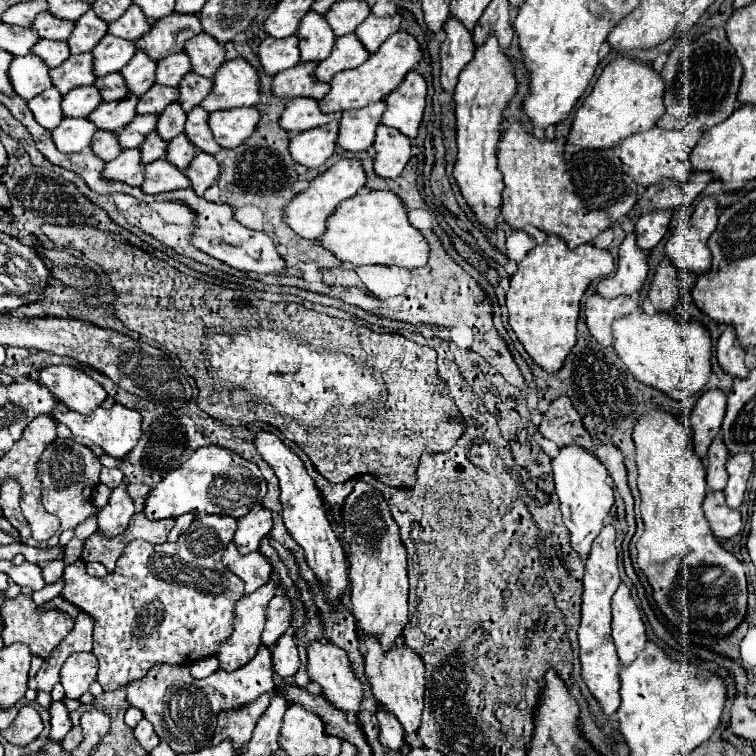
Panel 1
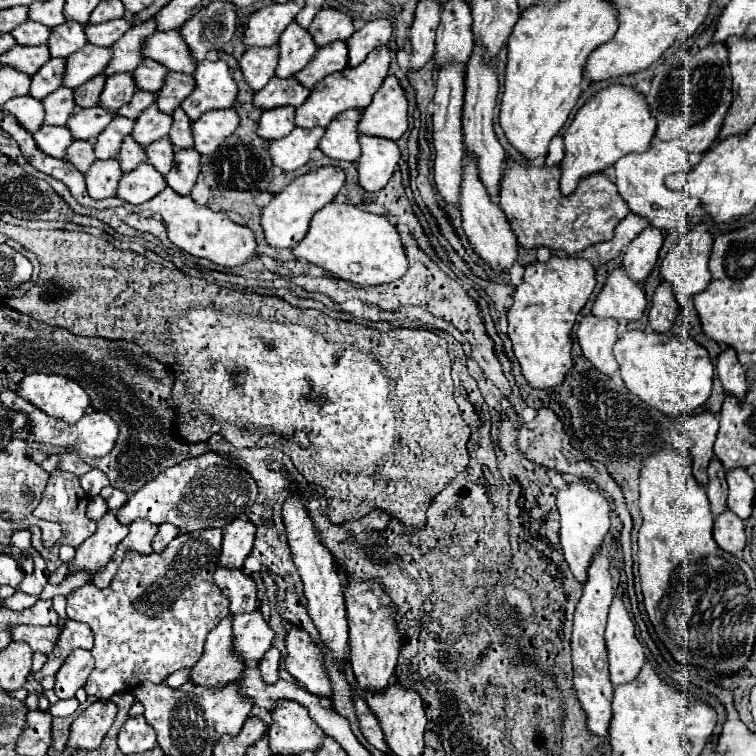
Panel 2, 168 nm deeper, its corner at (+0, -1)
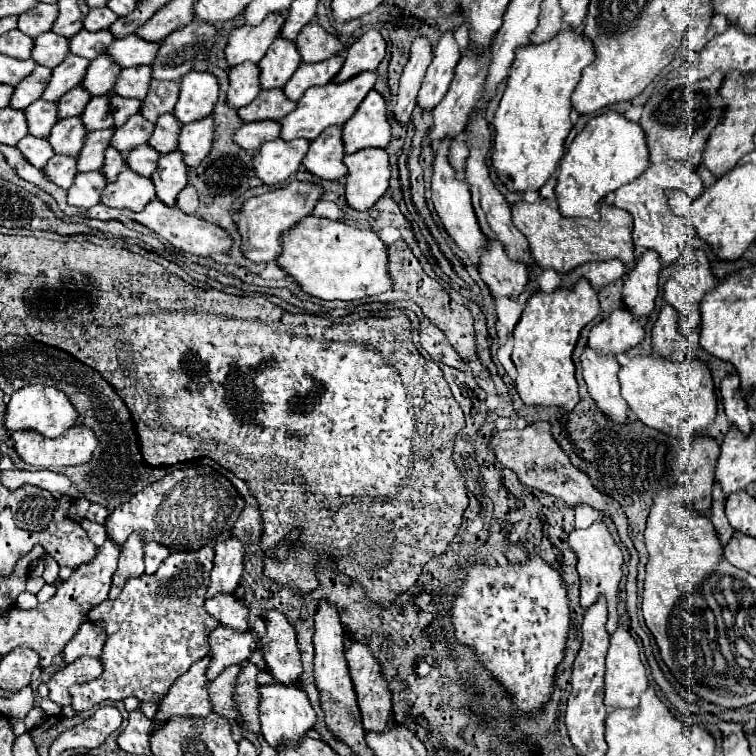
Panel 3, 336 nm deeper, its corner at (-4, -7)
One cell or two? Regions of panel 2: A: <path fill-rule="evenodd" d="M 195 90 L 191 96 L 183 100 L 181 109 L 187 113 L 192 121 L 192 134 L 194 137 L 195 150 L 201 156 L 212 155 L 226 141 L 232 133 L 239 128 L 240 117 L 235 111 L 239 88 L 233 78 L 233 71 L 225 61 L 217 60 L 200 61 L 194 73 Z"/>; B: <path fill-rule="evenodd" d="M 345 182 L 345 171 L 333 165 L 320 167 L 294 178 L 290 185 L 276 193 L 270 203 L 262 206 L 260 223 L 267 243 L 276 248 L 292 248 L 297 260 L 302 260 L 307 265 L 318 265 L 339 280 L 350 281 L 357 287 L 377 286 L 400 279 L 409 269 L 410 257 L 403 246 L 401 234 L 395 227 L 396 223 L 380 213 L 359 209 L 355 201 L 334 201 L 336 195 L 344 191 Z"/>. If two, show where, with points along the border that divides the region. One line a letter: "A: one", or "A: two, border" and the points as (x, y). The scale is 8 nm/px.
A: two, border (233, 107), (213, 109), (203, 113), (192, 122)
B: two, border (334, 201), (325, 204), (310, 219), (306, 234), (292, 248)

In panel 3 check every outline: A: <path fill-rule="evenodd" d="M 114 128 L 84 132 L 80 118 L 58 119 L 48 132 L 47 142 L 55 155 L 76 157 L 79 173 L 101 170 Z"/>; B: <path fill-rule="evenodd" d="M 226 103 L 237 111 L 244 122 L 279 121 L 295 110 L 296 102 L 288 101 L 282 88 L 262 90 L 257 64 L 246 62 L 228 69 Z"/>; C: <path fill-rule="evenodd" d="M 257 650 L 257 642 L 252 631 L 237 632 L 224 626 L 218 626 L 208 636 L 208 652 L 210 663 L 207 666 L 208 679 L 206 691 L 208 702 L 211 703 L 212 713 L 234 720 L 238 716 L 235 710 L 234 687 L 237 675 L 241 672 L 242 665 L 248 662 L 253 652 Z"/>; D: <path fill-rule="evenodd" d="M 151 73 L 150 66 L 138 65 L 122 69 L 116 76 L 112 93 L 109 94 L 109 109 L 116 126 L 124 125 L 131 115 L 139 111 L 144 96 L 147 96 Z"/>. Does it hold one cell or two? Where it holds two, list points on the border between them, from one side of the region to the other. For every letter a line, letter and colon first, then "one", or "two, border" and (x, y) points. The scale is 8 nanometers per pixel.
A: two, border (88, 132), (84, 136), (76, 156)
B: two, border (262, 90), (249, 102), (235, 109)
C: two, border (241, 665), (231, 664), (225, 666), (218, 675), (208, 680)
D: two, border (112, 92), (127, 97), (141, 100)

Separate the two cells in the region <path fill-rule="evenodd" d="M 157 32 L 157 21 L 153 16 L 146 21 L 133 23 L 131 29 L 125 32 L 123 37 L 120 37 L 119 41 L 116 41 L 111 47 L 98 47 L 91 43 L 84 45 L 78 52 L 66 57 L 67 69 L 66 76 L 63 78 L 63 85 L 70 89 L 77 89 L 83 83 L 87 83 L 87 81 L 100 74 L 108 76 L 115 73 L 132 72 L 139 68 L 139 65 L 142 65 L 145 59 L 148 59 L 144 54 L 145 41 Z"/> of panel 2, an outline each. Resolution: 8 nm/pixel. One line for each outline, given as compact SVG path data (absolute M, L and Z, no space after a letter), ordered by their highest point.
M154 16L140 23L133 23L131 29L111 45L113 57L104 70L104 76L132 72L139 68L139 65L148 59L144 54L145 41L157 32L158 26Z
M91 43L84 45L78 52L66 57L67 69L63 85L70 89L77 89L93 77L104 74L112 57L111 47L98 47Z

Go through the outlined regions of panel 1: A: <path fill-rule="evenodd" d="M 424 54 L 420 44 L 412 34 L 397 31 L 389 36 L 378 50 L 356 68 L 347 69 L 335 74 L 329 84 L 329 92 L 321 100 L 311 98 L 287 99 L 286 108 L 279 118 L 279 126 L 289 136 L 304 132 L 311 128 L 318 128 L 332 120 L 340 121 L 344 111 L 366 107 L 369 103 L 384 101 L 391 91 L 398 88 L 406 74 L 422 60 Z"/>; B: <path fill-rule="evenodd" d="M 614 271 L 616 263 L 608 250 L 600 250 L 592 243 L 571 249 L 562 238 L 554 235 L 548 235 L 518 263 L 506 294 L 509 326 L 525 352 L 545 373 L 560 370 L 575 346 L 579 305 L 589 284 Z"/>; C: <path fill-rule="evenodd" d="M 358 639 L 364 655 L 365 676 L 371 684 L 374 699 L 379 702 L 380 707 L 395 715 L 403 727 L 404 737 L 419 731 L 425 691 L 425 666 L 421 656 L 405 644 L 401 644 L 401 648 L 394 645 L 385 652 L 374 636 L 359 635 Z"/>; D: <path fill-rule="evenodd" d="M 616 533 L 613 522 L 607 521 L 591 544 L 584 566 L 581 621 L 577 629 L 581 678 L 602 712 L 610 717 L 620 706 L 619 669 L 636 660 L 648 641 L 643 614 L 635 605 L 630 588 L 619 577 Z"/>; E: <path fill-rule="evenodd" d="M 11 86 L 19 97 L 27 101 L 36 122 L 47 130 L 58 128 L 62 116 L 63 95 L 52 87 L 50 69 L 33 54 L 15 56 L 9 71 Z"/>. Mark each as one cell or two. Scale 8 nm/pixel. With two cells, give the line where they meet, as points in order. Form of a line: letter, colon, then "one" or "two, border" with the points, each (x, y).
A: two, border (318, 101), (318, 108), (322, 112), (331, 113), (339, 111), (341, 113)
B: one
C: one
D: two, border (621, 582), (612, 594), (609, 604), (610, 637), (621, 666)
E: two, border (51, 87), (44, 89), (27, 101)

